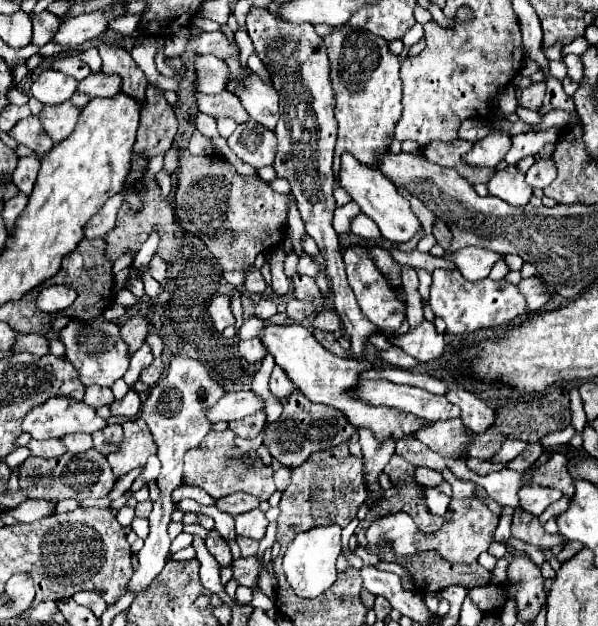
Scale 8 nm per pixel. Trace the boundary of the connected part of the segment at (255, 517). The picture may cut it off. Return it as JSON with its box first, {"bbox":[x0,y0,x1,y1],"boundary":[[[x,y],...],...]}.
{"bbox":[236,509,268,541],"boundary":[[[254,509],[250,513],[242,513],[236,517],[236,533],[242,537],[250,537],[260,541],[266,535],[268,519],[260,509]]]}

